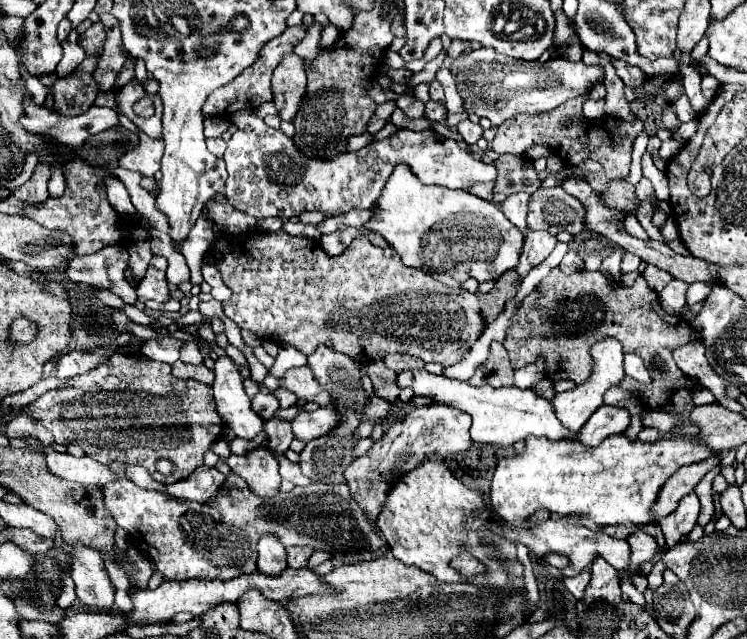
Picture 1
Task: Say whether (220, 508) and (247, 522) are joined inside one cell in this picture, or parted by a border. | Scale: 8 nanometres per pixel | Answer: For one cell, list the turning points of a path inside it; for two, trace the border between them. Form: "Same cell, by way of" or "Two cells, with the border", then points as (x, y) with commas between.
Same cell, by way of (234, 513)

